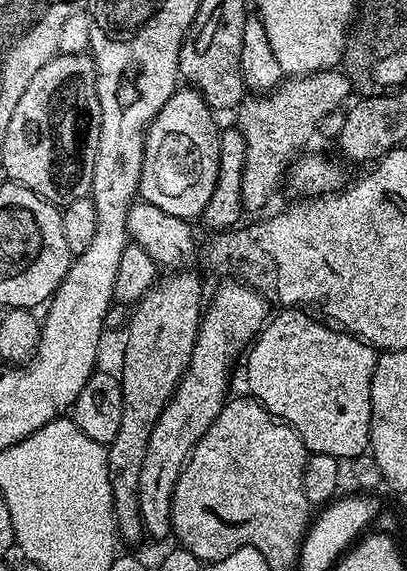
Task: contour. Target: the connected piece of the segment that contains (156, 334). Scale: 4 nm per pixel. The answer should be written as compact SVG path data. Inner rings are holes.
M169 271L166 275L158 276L153 282L152 287L141 297L140 301L132 306L131 312L127 317L127 328L125 333L125 354L121 357L121 373L119 372L119 380L121 382L121 390L123 391L123 419L119 422L119 432L115 435L115 439L111 439L111 443L105 450L107 455L107 471L111 479L111 495L113 496L113 520L117 523L117 536L122 542L137 541L143 537L143 526L141 523L141 508L139 507L139 475L143 467L143 455L147 455L147 443L151 439L151 431L155 427L155 423L159 419L159 415L165 409L165 404L173 397L173 391L178 382L181 381L182 375L185 374L186 367L189 366L189 357L193 354L193 347L197 342L197 332L201 326L201 314L203 312L203 297L201 301L201 281L193 273L177 273L181 271Z

